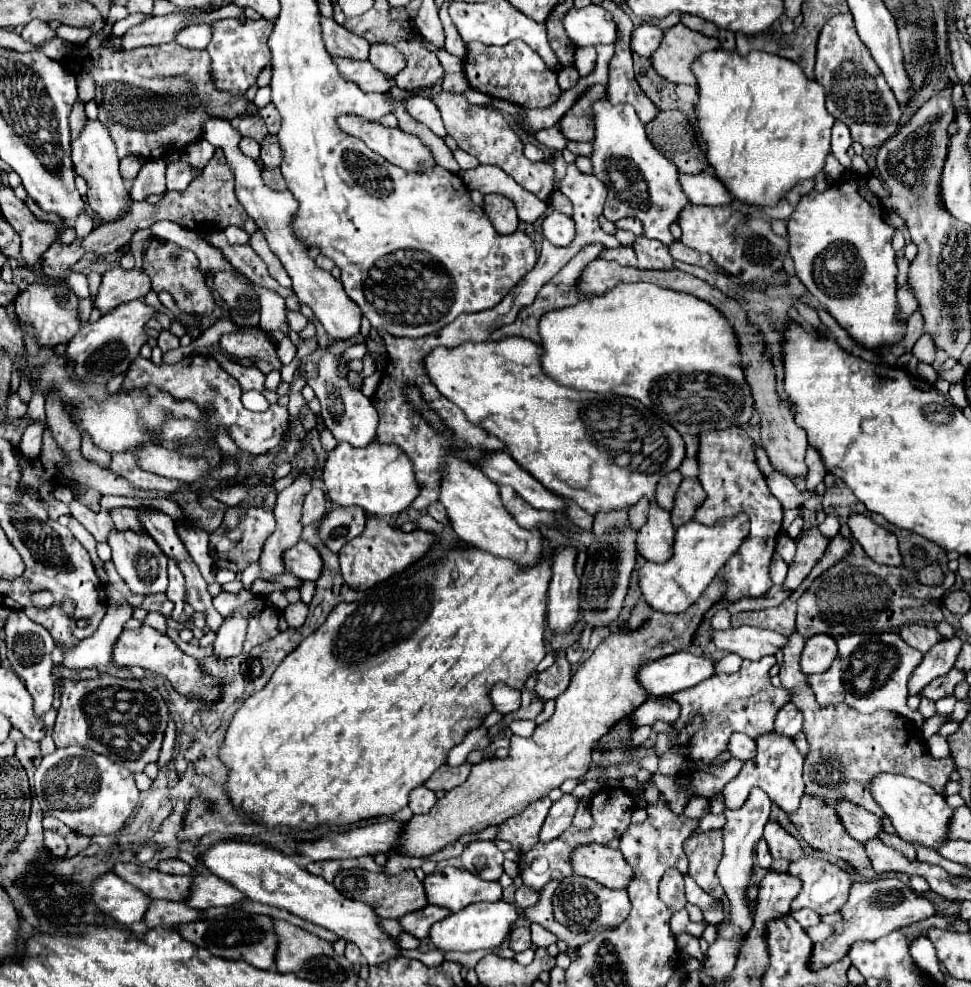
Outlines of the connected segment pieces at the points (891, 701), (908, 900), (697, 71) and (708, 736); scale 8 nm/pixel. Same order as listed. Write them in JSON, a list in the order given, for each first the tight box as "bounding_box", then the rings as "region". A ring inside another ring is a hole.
[{"bounding_box":[808,633,922,727],"region":[[[852,633],[836,641],[838,655],[832,667],[820,675],[808,677],[818,705],[826,707],[830,703],[846,703],[860,713],[874,713],[878,709],[896,711],[898,715],[916,723],[916,727],[922,727],[922,713],[906,705],[906,681],[916,669],[918,661],[922,661],[922,653],[906,645],[898,633]]]},{"bounding_box":[814,877,936,969],"region":[[[894,877],[874,879],[874,881],[866,881],[866,883],[854,883],[850,889],[850,897],[842,909],[844,921],[834,925],[836,933],[830,939],[826,939],[822,943],[814,943],[814,969],[822,969],[822,967],[842,959],[854,941],[880,939],[894,929],[928,919],[934,913],[936,913],[934,905],[926,897],[914,893],[910,887],[906,887],[902,881],[898,881]]]},{"bounding_box":[692,49,834,207],"region":[[[714,49],[714,51],[706,51],[702,53],[700,57],[696,57],[696,61],[692,63],[692,73],[698,81],[698,103],[696,103],[696,125],[700,129],[700,137],[702,141],[706,143],[706,159],[708,159],[708,165],[714,169],[714,175],[722,181],[722,185],[728,189],[728,193],[748,205],[748,207],[774,207],[778,205],[778,201],[782,201],[782,197],[792,189],[796,187],[802,179],[810,179],[810,177],[816,177],[818,173],[824,171],[824,163],[826,163],[826,157],[830,155],[830,129],[834,125],[834,117],[826,111],[826,105],[824,105],[824,89],[808,79],[802,69],[790,61],[790,59],[782,59],[778,55],[768,55],[764,51],[750,51],[748,55],[738,55],[736,51],[726,51],[726,49]]]},{"bounding_box":[670,655,786,765],"region":[[[766,655],[758,661],[744,659],[738,673],[710,677],[700,685],[670,695],[680,703],[680,717],[674,723],[680,753],[684,757],[690,755],[690,759],[702,759],[706,765],[710,765],[722,751],[726,751],[726,739],[730,733],[740,731],[748,733],[750,737],[758,737],[772,731],[774,715],[786,703],[786,689],[772,687],[770,683],[768,671],[774,663],[774,655]]]}]

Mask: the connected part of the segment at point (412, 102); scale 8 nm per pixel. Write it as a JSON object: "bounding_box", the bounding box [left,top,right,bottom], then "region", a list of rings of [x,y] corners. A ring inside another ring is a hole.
{"bounding_box":[406,95,448,137],"region":[[[412,95],[406,99],[406,111],[420,123],[428,125],[438,137],[448,137],[448,131],[440,119],[438,107],[432,103],[432,99],[422,97],[422,95]]]}

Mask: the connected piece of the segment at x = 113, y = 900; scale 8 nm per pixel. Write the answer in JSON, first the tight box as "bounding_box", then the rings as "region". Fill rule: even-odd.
{"bounding_box":[92,873,150,925],"region":[[[104,873],[92,881],[92,903],[98,911],[112,917],[122,925],[142,921],[142,913],[150,903],[150,897],[140,893],[130,883],[122,881],[116,873]]]}

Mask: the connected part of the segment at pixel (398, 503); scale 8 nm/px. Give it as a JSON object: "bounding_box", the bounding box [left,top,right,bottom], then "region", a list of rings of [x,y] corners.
{"bounding_box":[322,443,418,517],"region":[[[338,443],[338,447],[328,455],[322,473],[328,499],[336,507],[362,507],[368,515],[386,517],[402,513],[410,501],[418,495],[418,483],[414,481],[414,471],[410,459],[394,445],[368,445],[366,449],[354,449],[352,445]]]}

